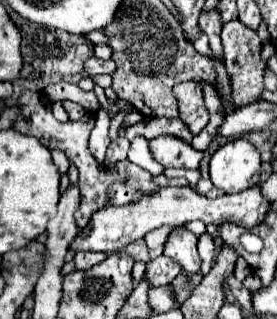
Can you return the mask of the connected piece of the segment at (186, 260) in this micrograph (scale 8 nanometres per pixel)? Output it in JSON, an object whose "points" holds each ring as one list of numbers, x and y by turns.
{"points":[[184,227,174,229,164,245,164,255,176,261,182,267,182,273,194,275,200,271,200,265,202,265,196,243,198,243,198,237,194,233,186,231]]}

